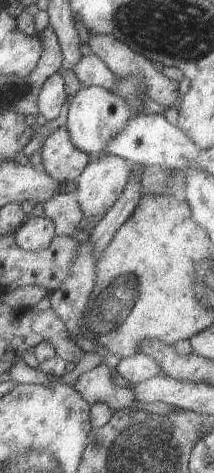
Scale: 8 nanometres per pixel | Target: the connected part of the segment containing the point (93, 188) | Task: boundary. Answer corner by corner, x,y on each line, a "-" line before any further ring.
113,154
91,162
80,179
77,191
86,217
108,214
124,193
132,171
133,163

